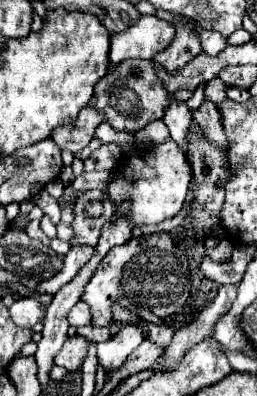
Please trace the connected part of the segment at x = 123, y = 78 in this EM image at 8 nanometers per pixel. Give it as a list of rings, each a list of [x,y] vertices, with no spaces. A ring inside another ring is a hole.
[[[134,59],[134,69],[128,65],[116,65],[98,85],[94,91],[96,97],[96,109],[104,111],[106,121],[116,129],[116,131],[128,131],[136,133],[148,123],[162,119],[166,107],[170,105],[170,95],[164,89],[164,83],[154,71],[152,61],[144,59]]]

